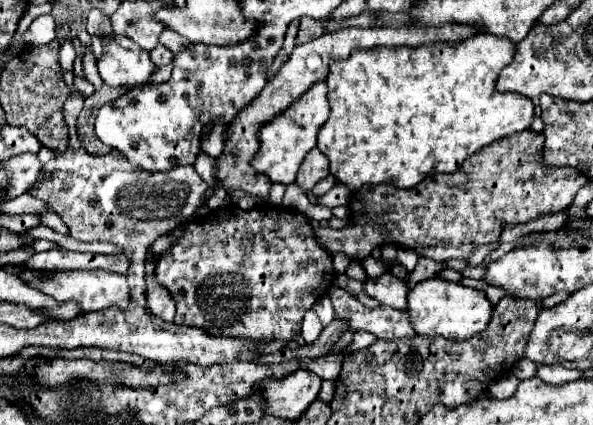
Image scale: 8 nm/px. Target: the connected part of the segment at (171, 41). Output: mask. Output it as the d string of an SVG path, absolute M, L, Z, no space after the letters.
M173 30L163 32L163 36L159 38L159 42L161 42L161 44L165 44L173 54L177 54L179 50L185 50L187 46L191 46L191 42L189 40L183 36L179 36L179 34L177 34L177 32L173 32Z

